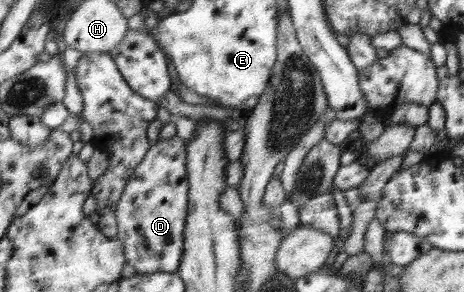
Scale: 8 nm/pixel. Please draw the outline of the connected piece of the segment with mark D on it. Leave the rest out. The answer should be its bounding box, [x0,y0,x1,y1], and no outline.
[114,135,188,274]

